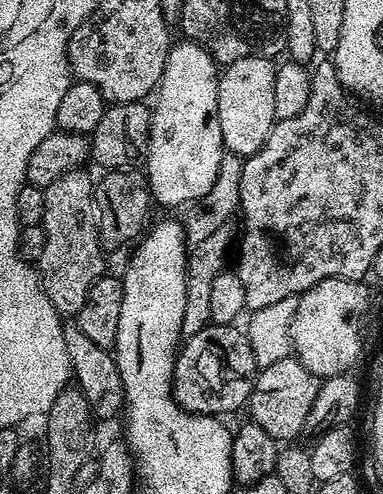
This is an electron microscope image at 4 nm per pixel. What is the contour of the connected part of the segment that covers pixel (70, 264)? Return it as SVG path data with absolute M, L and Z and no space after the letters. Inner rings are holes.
M83 169L70 171L43 188L45 209L42 225L45 229L45 249L41 249L37 270L43 292L49 297L55 314L59 317L78 316L81 305L85 305L85 297L89 297L89 289L104 274L105 251L99 241L99 225L95 213L96 184L93 179L91 183L85 172Z

